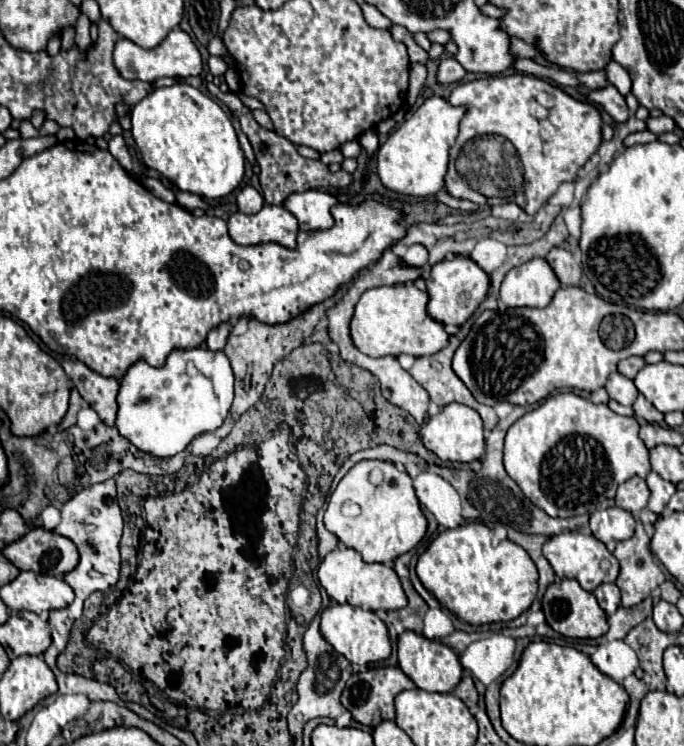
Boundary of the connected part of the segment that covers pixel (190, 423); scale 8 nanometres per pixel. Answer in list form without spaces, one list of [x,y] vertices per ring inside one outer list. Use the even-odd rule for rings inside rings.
[[[177,348],[159,368],[137,360],[117,382],[115,428],[137,450],[155,454],[155,458],[171,458],[183,452],[195,436],[217,430],[233,402],[233,370],[229,358],[221,350]]]

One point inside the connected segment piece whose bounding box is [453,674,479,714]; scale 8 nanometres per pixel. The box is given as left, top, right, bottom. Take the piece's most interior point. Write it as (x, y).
(465, 690)

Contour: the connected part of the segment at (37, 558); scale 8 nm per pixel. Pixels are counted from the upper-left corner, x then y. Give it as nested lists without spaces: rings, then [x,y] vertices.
[[[41,526],[31,528],[25,536],[7,544],[1,552],[19,570],[33,570],[59,578],[73,570],[79,562],[77,546],[69,538],[43,530]]]

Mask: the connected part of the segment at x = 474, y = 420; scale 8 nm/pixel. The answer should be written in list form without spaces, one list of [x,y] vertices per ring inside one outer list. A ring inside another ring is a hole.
[[[451,402],[445,408],[441,408],[439,414],[425,420],[425,424],[419,428],[419,438],[427,450],[437,454],[441,460],[451,462],[475,462],[483,454],[483,422],[479,414],[463,404]]]

